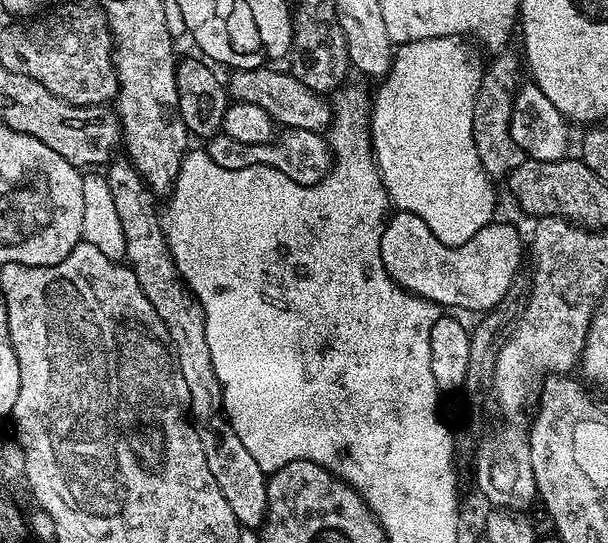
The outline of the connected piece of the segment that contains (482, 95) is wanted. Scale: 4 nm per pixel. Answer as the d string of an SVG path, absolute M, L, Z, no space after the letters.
M497 52L493 56L496 58L487 62L484 78L480 81L478 95L474 99L474 147L478 149L478 159L482 159L482 167L493 179L507 178L526 159L522 147L514 143L514 135L510 135L512 101L522 84L522 61L517 54L516 58L508 52Z

